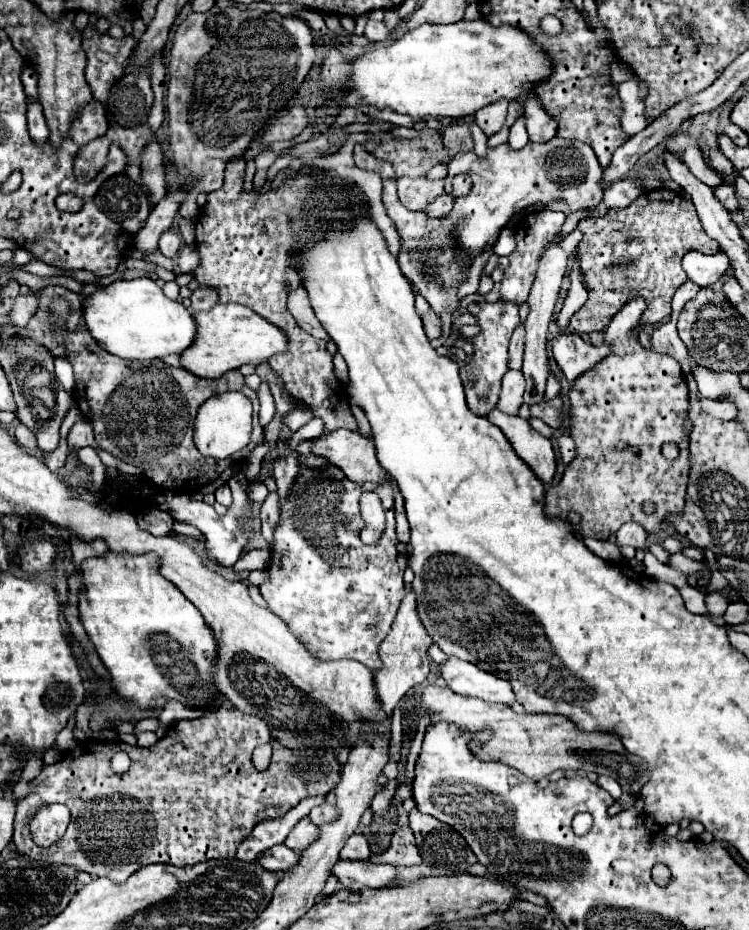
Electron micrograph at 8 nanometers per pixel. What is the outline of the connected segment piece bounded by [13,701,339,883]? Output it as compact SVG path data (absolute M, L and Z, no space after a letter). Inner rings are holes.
M231 701L223 703L217 713L205 713L199 719L189 719L173 725L163 739L147 749L131 747L123 741L83 741L73 751L69 751L63 761L45 765L41 775L29 783L33 791L21 799L15 799L17 811L13 843L25 857L71 865L77 871L85 871L97 877L109 877L115 883L123 883L137 869L151 863L171 863L183 867L207 859L233 859L239 843L251 835L251 829L259 821L283 817L301 799L309 795L329 793L339 781L339 763L333 751L315 751L315 747L289 751L281 749L281 745L273 745L271 765L265 771L257 771L253 767L251 753L263 743L269 743L269 727L265 725L265 721L241 713L233 707ZM115 751L127 751L131 757L131 769L123 775L111 771L109 761ZM71 791L77 791L79 797L71 797ZM43 803L65 803L71 807L71 823L67 827L67 833L51 847L37 847L33 841L27 841L27 819L33 817L43 807Z

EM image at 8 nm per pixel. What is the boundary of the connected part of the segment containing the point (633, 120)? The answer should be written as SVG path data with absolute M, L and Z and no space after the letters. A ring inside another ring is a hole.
M635 77L627 79L627 83L621 83L621 111L621 129L627 135L635 135L647 127L645 105L641 99L639 81Z

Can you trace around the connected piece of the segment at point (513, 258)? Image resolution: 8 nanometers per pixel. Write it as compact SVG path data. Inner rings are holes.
M543 209L543 211L533 211L525 217L525 221L521 223L521 227L517 229L515 233L515 239L517 239L517 247L515 251L509 255L509 269L505 271L505 277L501 281L501 301L505 303L519 303L523 305L529 297L529 291L531 291L531 285L535 281L535 273L537 273L537 267L539 267L539 259L541 259L541 253L547 249L549 243L553 243L553 239L559 235L559 229L565 221L565 215L563 213L555 213L555 211L549 211L549 209Z

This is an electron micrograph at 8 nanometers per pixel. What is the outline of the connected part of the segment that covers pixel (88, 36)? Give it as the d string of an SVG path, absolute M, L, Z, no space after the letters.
M91 25L83 29L83 51L87 55L85 77L97 101L105 103L105 97L113 81L121 77L123 65L129 61L133 49L135 49L133 35L113 39L109 33L101 33Z

